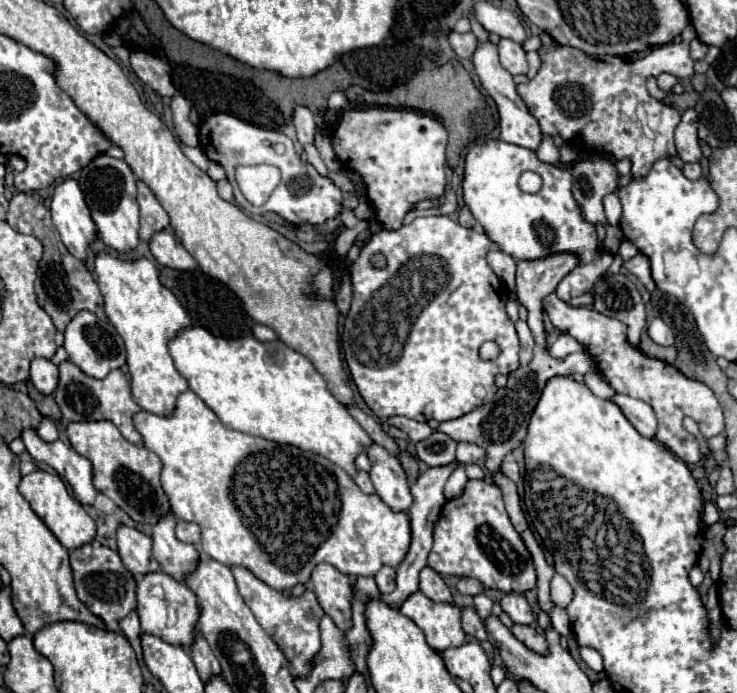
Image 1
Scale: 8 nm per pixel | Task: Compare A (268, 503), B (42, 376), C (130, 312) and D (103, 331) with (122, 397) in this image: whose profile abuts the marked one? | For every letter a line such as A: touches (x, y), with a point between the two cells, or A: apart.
A: touches (135, 427)
B: touches (58, 379)
C: touches (132, 394)
D: touches (91, 375)

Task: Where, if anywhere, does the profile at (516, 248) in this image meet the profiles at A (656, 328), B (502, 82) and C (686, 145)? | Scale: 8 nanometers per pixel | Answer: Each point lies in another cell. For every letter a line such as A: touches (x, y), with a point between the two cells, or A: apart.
A: apart
B: touches (516, 144)
C: apart

